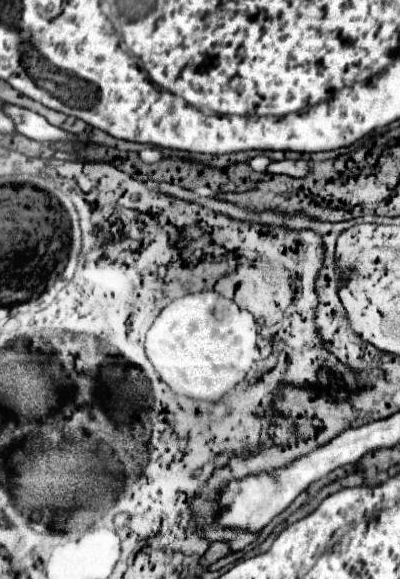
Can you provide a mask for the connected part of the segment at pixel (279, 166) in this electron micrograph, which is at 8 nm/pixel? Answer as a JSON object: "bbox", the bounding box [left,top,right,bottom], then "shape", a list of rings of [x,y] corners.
{"bbox":[266,159,308,177],"shape":[[[298,159],[298,161],[270,161],[270,165],[266,167],[266,173],[270,175],[288,175],[288,177],[304,177],[308,175],[306,169],[306,161]]]}

